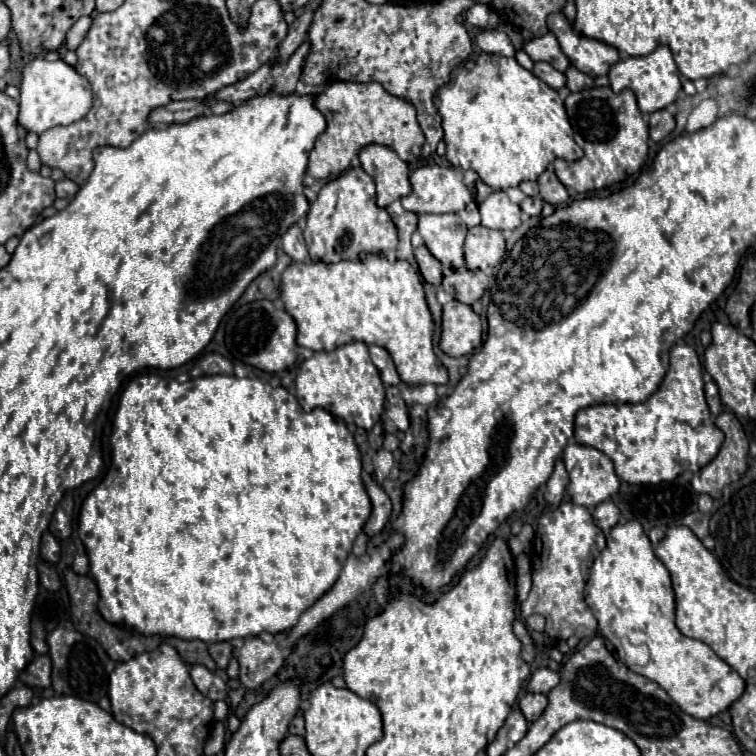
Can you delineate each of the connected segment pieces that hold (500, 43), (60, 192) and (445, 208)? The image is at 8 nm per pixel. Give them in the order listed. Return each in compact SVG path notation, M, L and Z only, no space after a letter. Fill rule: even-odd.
M484 30L478 34L476 44L480 46L480 50L488 52L488 54L500 54L500 56L514 56L514 46L510 42L510 38L504 32L498 30Z
M64 178L64 180L56 182L56 196L58 196L58 198L72 200L78 190L80 190L80 186L78 186L76 182L72 182L72 180L66 180L66 178Z
M426 162L426 164L412 170L410 184L412 184L412 192L402 198L402 206L410 212L416 212L416 214L422 214L422 212L436 212L436 214L458 212L472 200L470 190L462 182L462 172L454 166L438 166L434 162Z

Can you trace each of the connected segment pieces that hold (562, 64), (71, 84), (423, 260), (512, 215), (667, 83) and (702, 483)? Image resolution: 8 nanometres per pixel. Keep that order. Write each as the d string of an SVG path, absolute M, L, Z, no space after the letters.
M546 32L544 36L536 36L536 38L528 40L528 42L524 42L524 52L534 62L544 60L544 62L552 64L560 72L564 72L570 66L570 60L560 50L560 44L558 44L558 40L556 40L556 36L552 32Z
M44 58L30 60L22 70L22 82L20 82L20 112L18 112L18 124L34 134L42 134L56 126L68 126L76 120L80 120L90 104L92 104L92 92L90 84L64 60L48 62Z
M418 246L414 250L414 256L416 256L418 268L420 268L420 274L424 276L424 280L428 284L440 286L442 284L442 264L430 254L430 250L426 246Z
M492 192L480 204L482 226L494 230L514 230L520 226L520 206L512 204L504 192Z
M658 46L652 54L648 56L640 56L640 58L622 58L620 62L616 62L610 72L610 88L614 92L622 92L624 88L630 88L636 94L636 102L638 108L646 114L656 112L666 108L670 102L676 100L676 94L682 90L680 86L680 74L674 62L674 56L670 52L668 46Z
M722 412L716 418L716 426L724 432L726 440L716 458L692 478L694 492L708 494L712 498L720 498L722 488L738 480L748 466L748 438L736 416Z

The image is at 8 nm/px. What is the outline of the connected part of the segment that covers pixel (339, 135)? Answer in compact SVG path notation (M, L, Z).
M330 82L320 92L314 94L314 106L326 116L326 130L318 136L314 150L310 152L306 174L322 180L338 176L350 166L352 156L356 156L366 144L382 144L392 148L404 162L418 166L420 148L424 144L424 134L416 120L412 104L398 96L390 96L378 82Z

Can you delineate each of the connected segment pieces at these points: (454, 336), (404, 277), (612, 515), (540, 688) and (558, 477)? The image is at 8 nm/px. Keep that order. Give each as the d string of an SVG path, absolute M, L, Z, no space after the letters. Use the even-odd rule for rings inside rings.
M458 300L442 308L442 334L440 350L448 356L464 356L482 344L482 324L478 314Z
M368 252L366 258L362 260L340 260L336 264L292 262L284 270L282 280L280 280L280 300L284 302L286 312L294 318L298 326L298 336L296 336L298 346L330 352L342 344L362 340L366 344L378 344L386 348L398 368L402 382L410 386L422 384L422 382L430 382L430 384L448 382L448 372L438 362L434 348L432 348L434 322L428 310L428 304L424 300L424 288L422 288L420 274L406 260L388 262L384 256Z
M610 500L598 504L596 510L594 510L594 522L596 522L596 526L600 526L604 532L608 532L610 528L614 528L614 526L618 524L618 516L620 516L620 510L618 510Z
M538 668L538 670L532 674L532 678L530 678L528 690L548 694L558 682L560 682L560 674L558 674L558 672L554 672L554 670L550 670L550 668Z
M558 460L550 480L546 482L546 494L544 494L546 502L548 504L560 504L560 500L564 496L564 490L566 490L566 484L568 484L568 472L566 472L562 460Z

